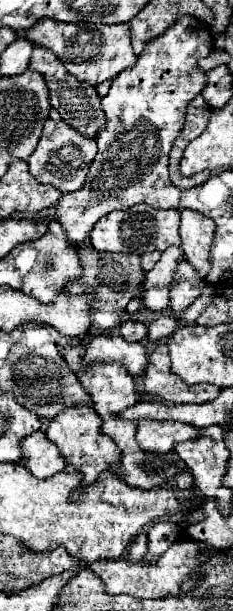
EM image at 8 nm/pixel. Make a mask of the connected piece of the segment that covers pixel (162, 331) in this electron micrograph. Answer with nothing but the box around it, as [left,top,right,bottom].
[148,316,178,344]

